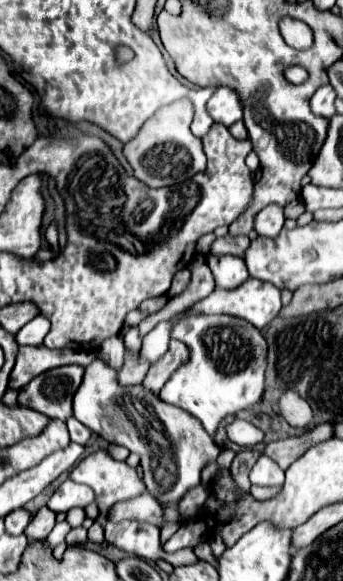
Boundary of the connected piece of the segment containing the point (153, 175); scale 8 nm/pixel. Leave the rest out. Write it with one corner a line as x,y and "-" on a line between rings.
179,100
171,106
161,108
153,118
149,118
139,134
123,146
123,152
133,166
135,178
149,188
175,186
181,184
195,174
203,172
207,166
205,152
201,148
201,140
191,134
189,124
193,120
193,106
189,100

